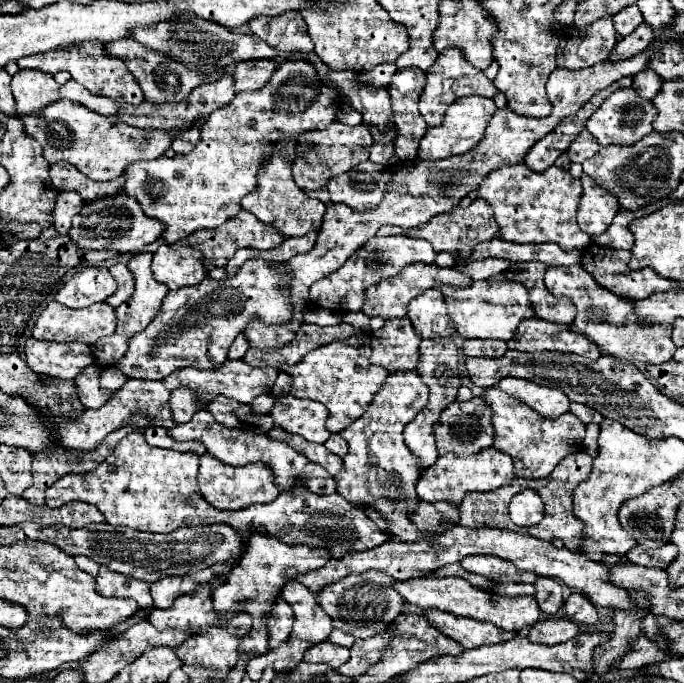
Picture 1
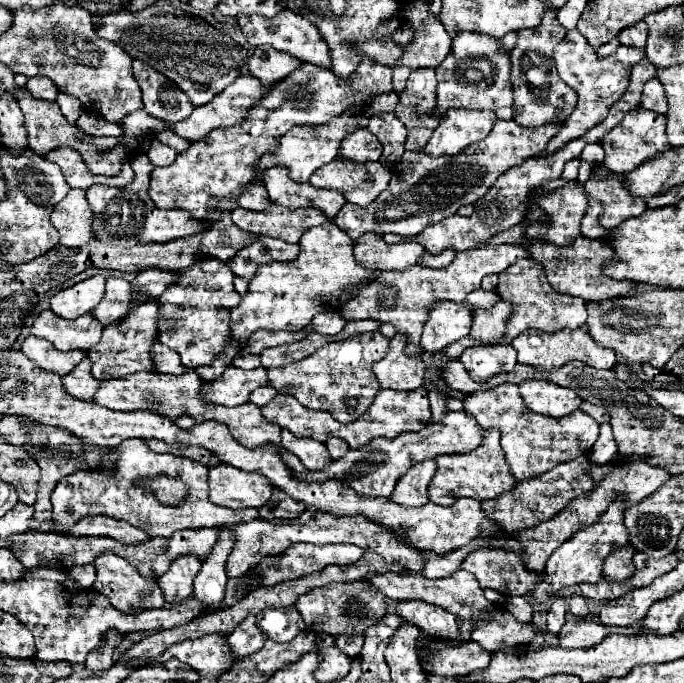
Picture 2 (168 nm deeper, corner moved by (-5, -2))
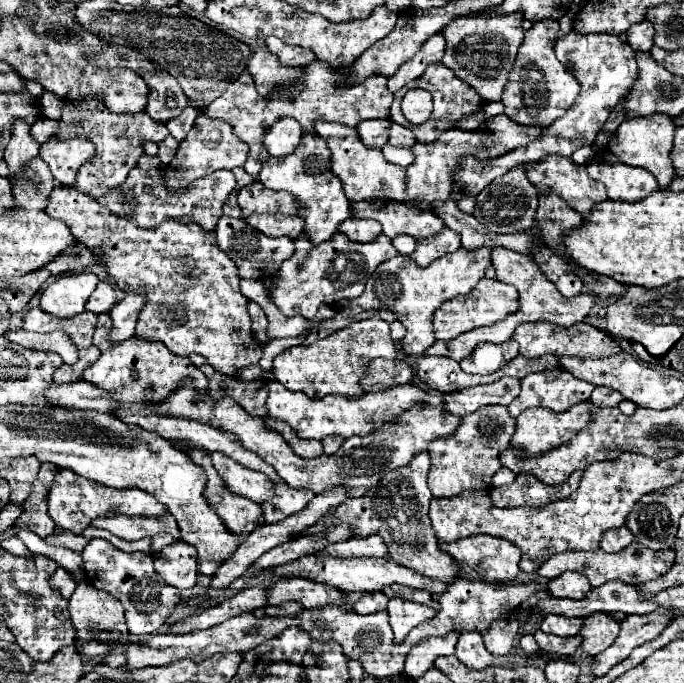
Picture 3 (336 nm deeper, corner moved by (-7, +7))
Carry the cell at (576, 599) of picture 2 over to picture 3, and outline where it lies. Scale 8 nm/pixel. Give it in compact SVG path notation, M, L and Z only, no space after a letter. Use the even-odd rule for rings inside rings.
M566 572L560 574L558 578L550 580L550 594L556 598L568 598L568 600L578 600L584 598L586 592L590 590L588 578L582 574L574 574L574 572Z

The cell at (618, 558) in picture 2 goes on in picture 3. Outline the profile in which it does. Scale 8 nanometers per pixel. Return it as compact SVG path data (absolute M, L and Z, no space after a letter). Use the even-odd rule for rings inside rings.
M626 526L622 530L608 530L604 536L602 536L602 542L600 542L600 548L604 552L620 552L624 550L630 542L634 542L634 536L630 534L630 530L626 530Z

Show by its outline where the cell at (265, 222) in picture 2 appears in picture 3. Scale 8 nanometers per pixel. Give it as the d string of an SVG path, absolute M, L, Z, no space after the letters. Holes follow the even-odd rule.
M248 214L242 216L252 228L256 228L258 232L266 234L266 236L288 236L288 238L296 238L302 230L304 230L304 218L298 214Z

